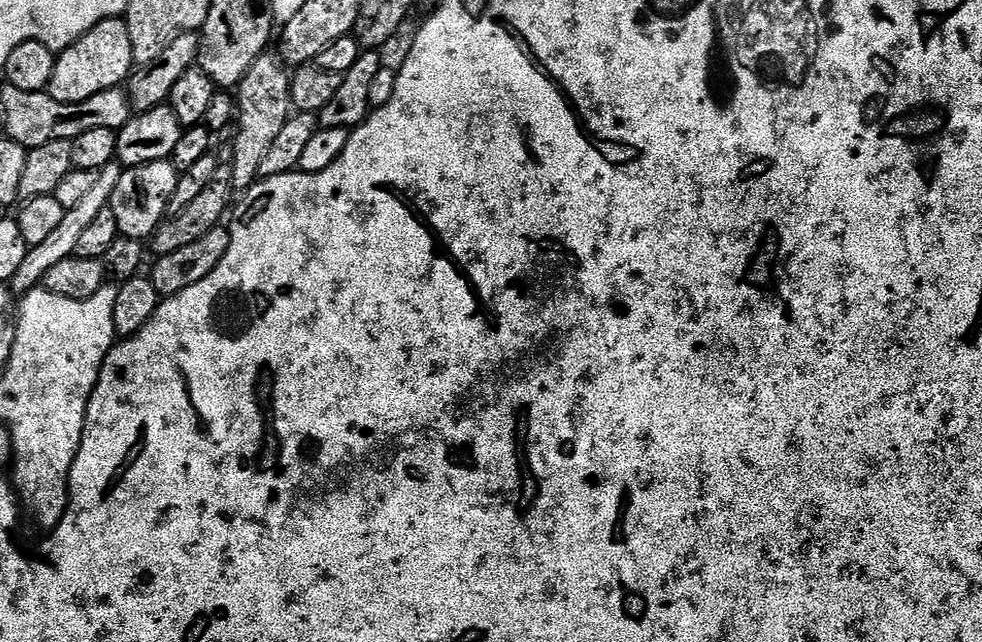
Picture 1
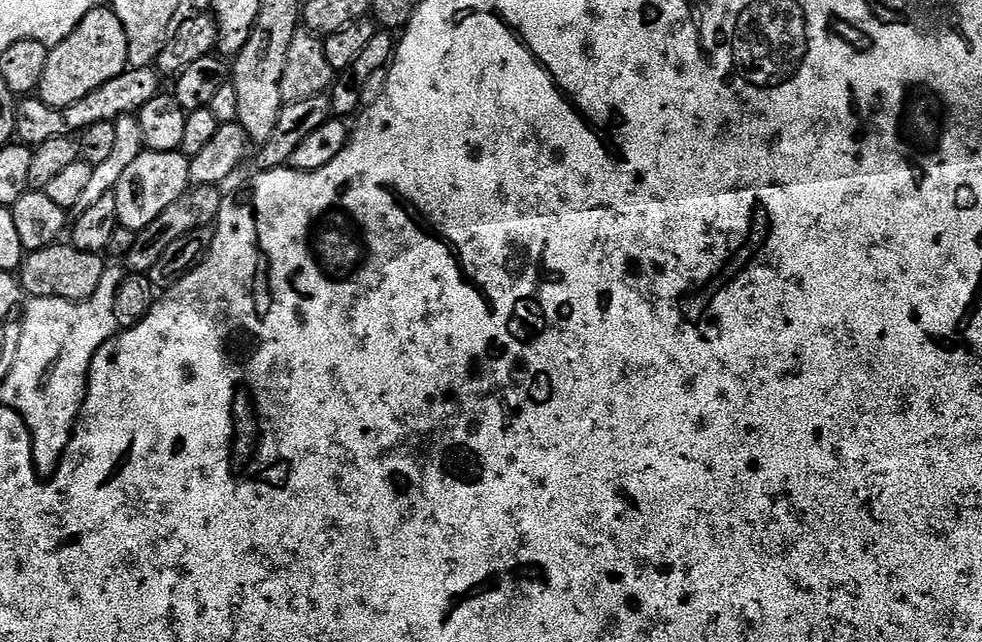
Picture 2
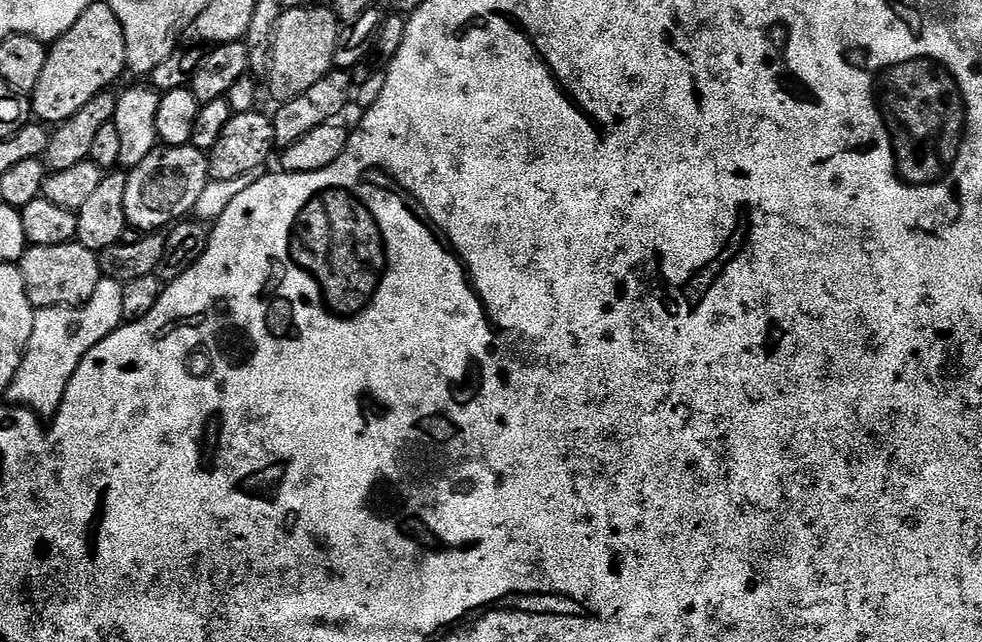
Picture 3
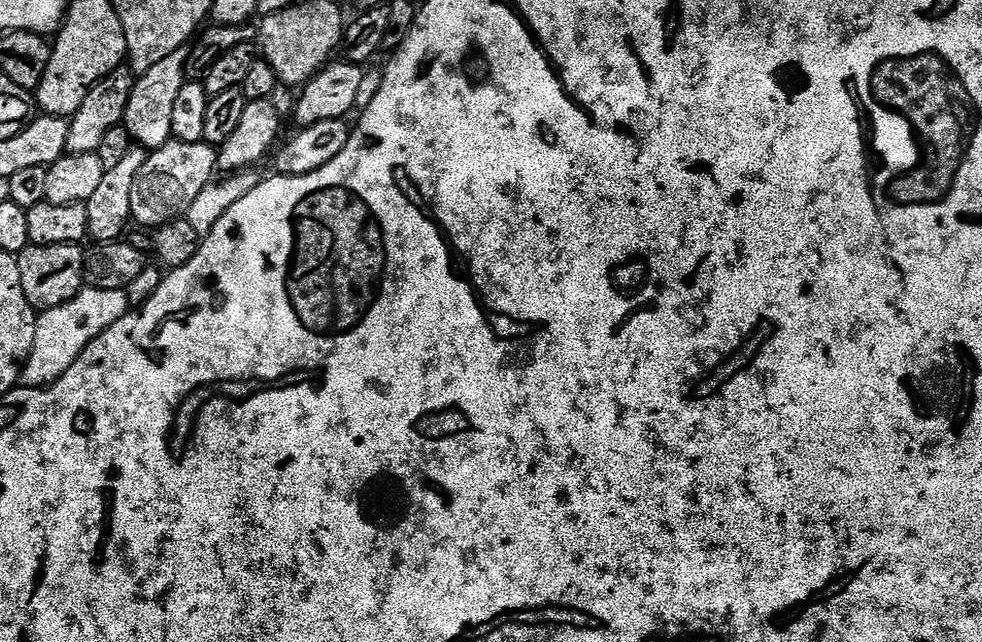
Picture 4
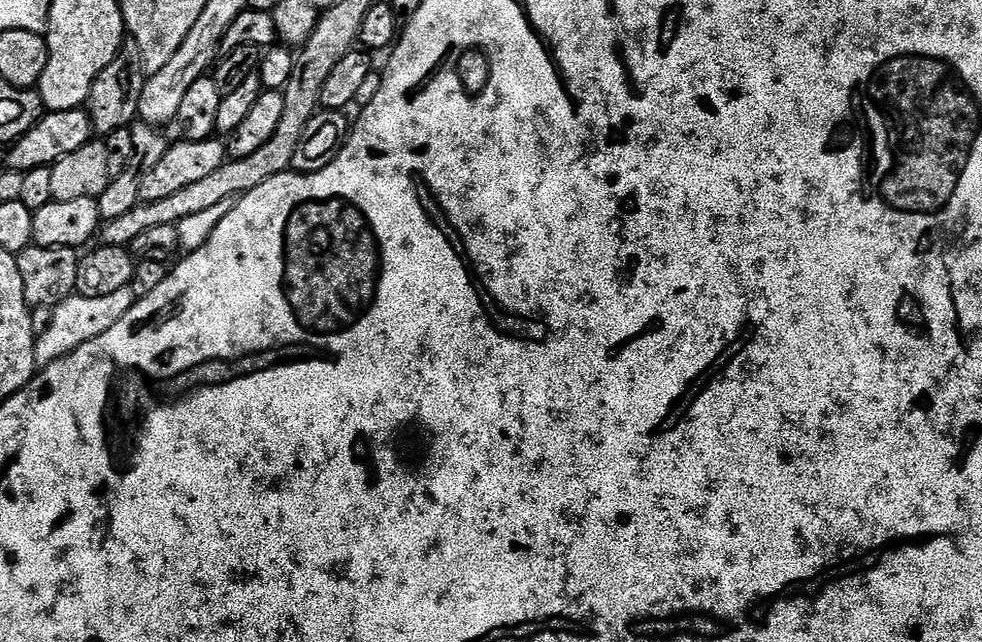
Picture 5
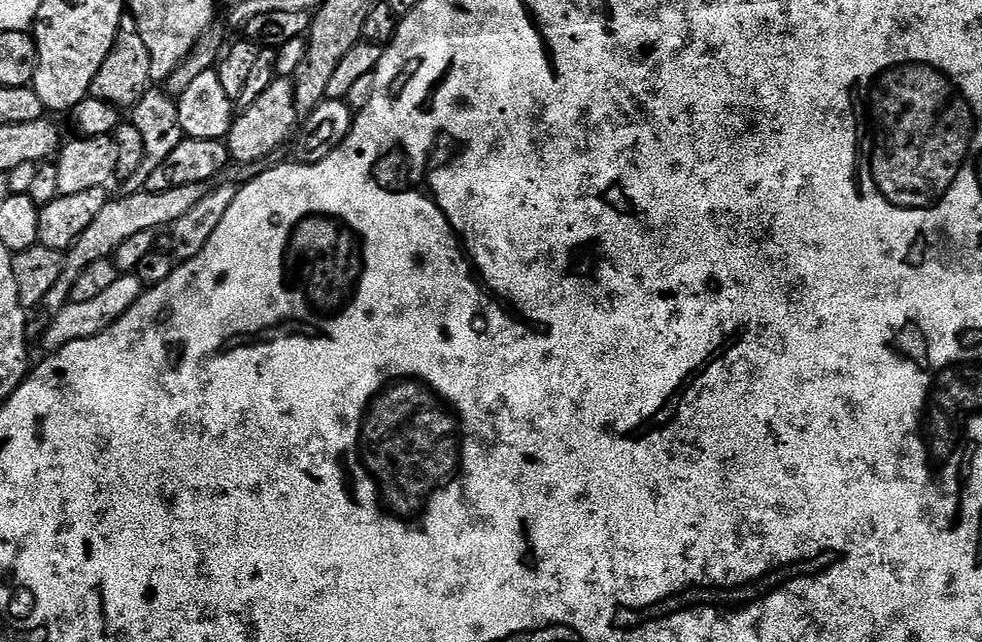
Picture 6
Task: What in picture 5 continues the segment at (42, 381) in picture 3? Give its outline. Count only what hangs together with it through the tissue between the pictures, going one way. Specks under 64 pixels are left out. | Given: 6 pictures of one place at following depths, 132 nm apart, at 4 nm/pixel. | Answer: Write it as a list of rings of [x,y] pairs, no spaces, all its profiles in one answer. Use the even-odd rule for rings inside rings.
[[[130,286],[122,290],[114,290],[102,298],[86,298],[75,294],[67,296],[65,300],[51,309],[52,321],[45,326],[44,332],[42,328],[37,335],[34,350],[37,369],[50,366],[58,358],[62,358],[73,352],[78,346],[82,346],[82,342],[86,342],[90,338],[98,338],[98,334],[110,330],[110,326],[114,326],[114,322],[118,322],[118,318],[122,318],[122,314],[126,314],[126,310],[130,310],[137,299]]]

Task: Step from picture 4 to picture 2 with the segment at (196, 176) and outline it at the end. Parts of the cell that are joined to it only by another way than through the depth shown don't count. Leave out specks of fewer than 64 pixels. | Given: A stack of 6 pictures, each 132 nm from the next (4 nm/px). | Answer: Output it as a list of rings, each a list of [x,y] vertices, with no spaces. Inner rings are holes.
[[[144,151],[134,162],[130,162],[126,174],[116,187],[116,201],[118,202],[118,218],[120,227],[129,228],[132,232],[141,232],[170,202],[178,202],[184,192],[190,188],[190,160],[183,152],[150,152]]]

